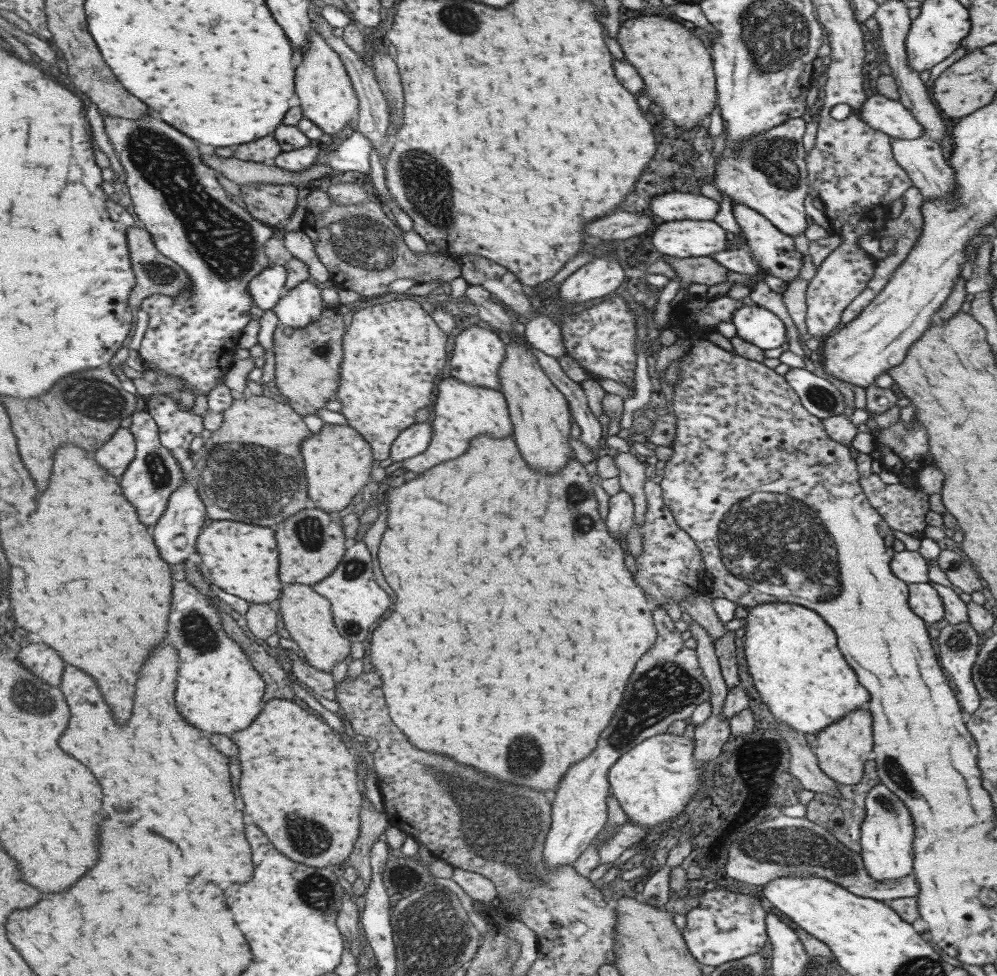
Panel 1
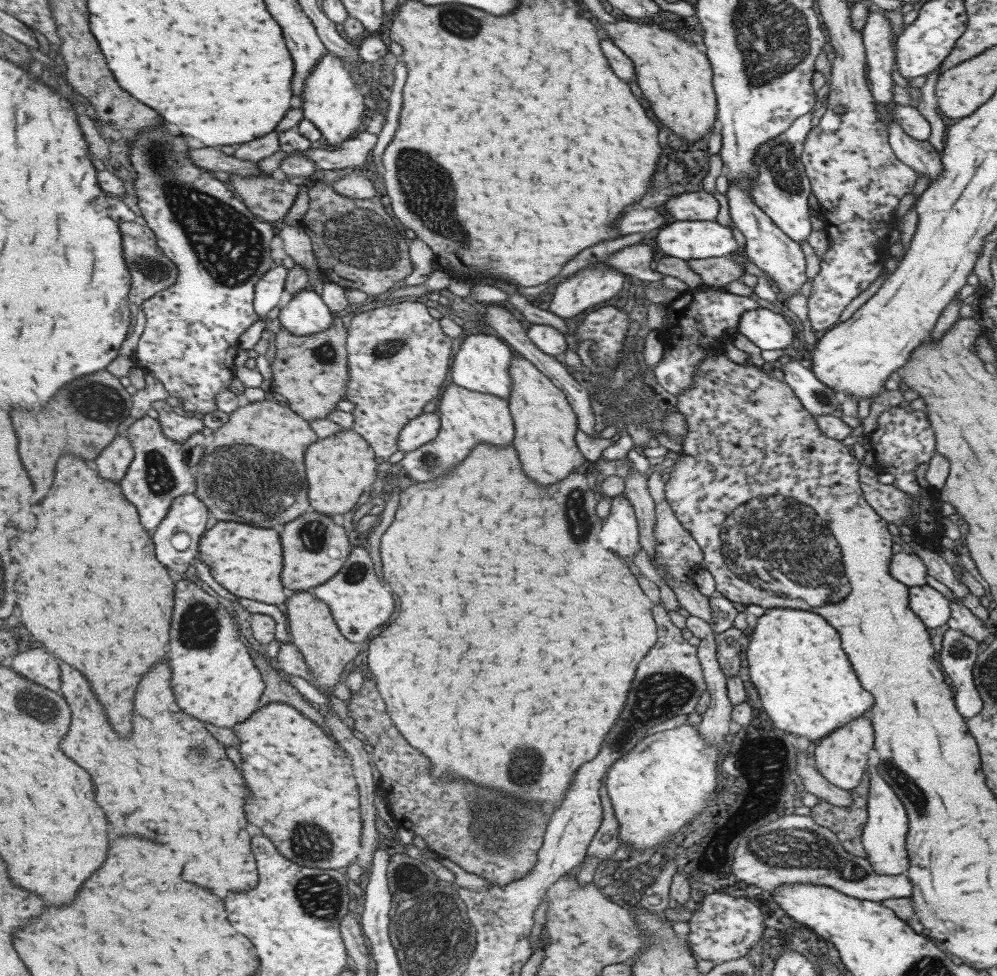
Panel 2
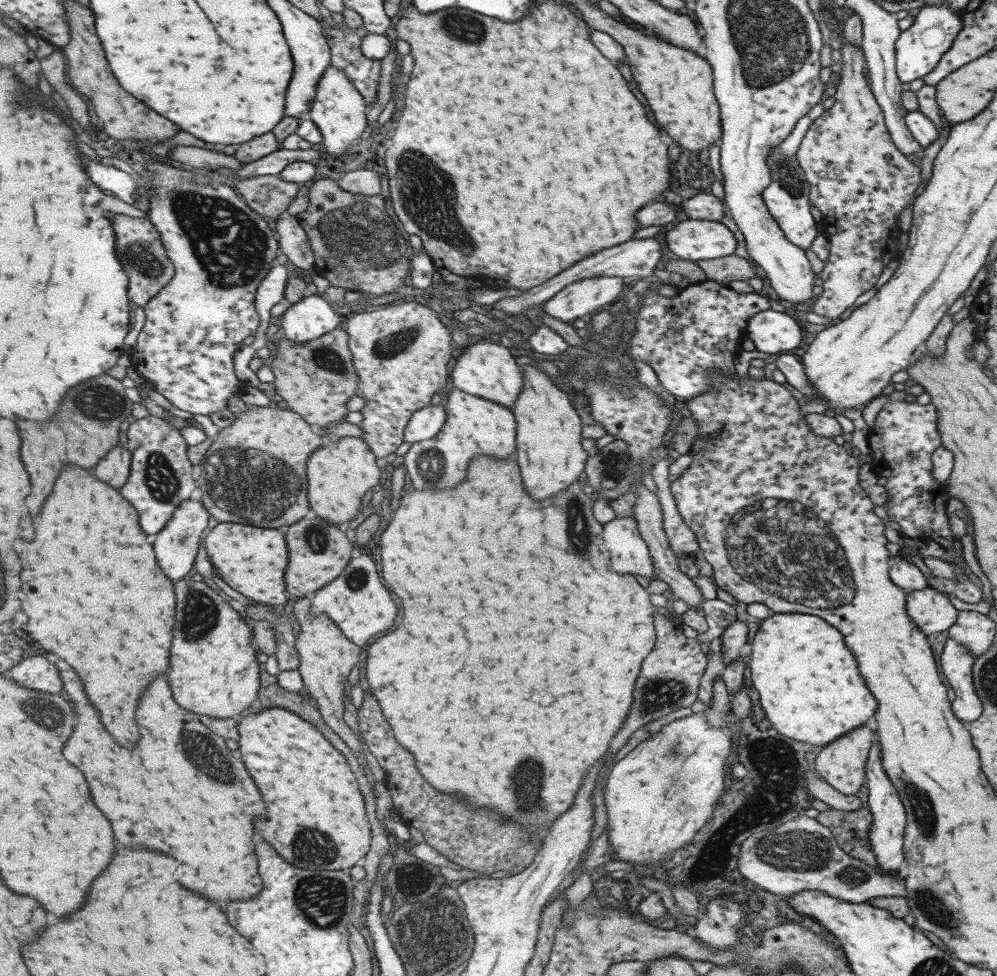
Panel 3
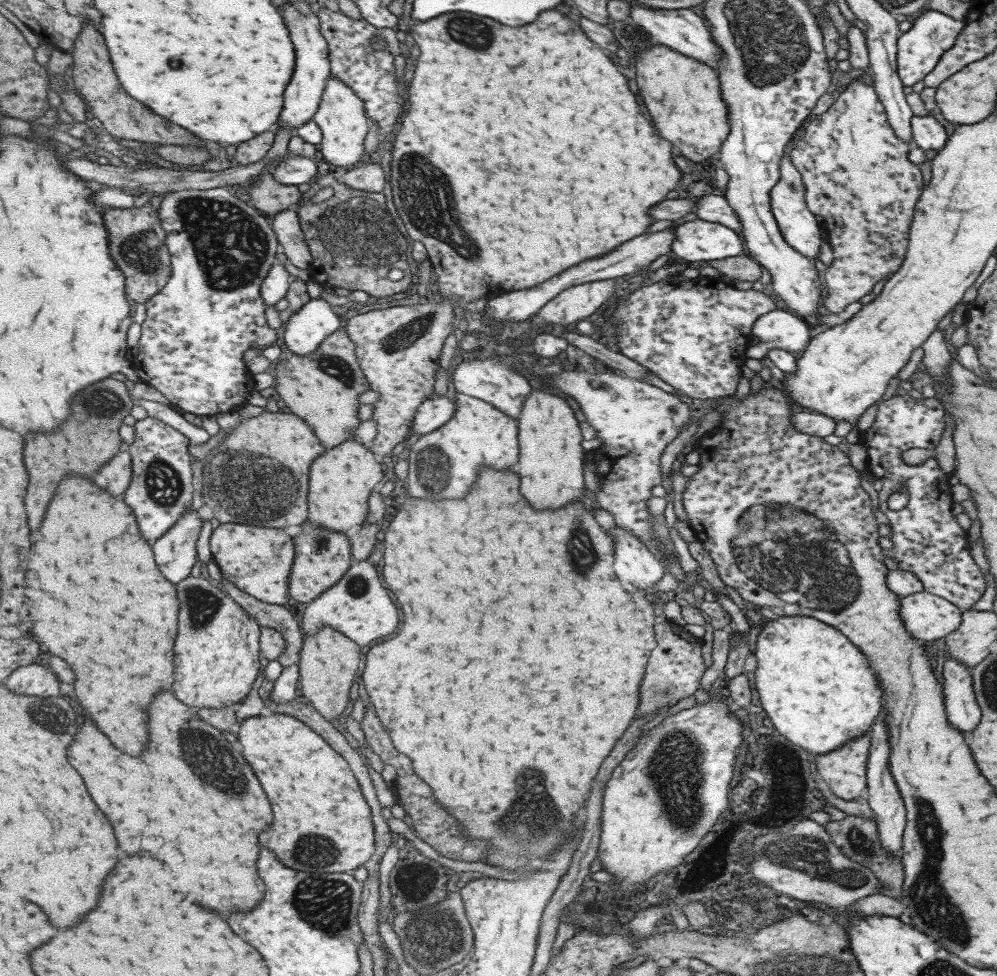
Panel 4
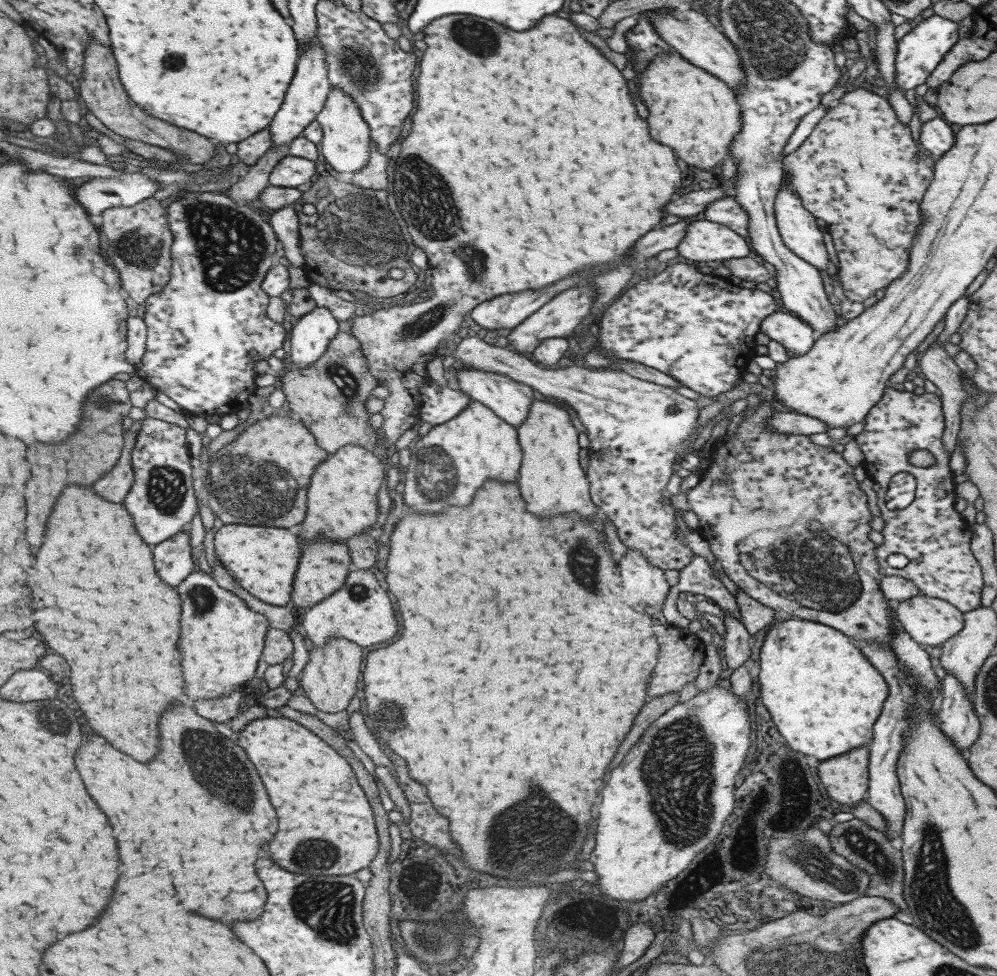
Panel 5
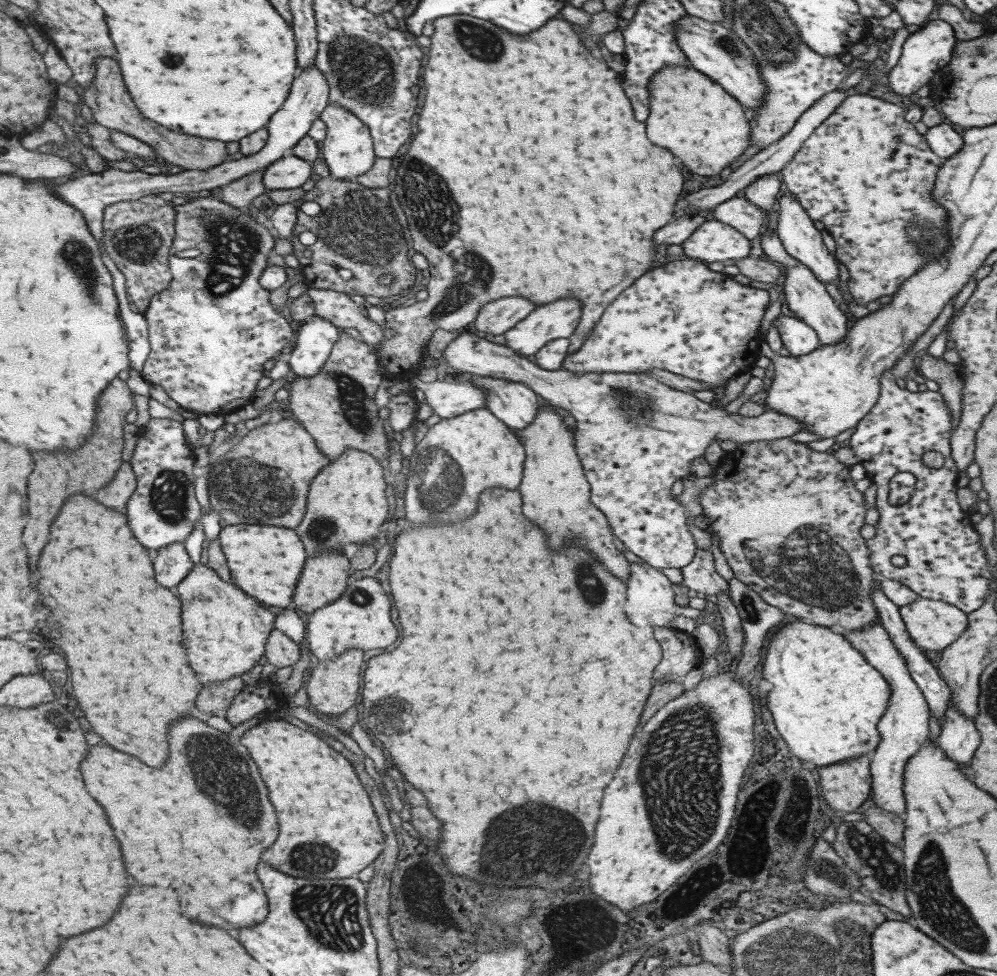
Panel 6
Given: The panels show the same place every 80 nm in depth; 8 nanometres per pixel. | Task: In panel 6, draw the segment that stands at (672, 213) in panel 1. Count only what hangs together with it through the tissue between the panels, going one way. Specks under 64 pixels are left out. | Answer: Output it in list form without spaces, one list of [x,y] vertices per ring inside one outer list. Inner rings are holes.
[[[731,197],[711,209],[711,218],[728,224],[751,240],[761,232],[763,224],[767,222],[767,212],[743,197]]]

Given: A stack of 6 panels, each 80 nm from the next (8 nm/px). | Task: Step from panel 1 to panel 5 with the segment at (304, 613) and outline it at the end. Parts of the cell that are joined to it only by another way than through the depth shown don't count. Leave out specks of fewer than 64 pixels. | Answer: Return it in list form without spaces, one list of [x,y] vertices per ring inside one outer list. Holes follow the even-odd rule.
[[[331,637],[324,647],[310,650],[309,662],[305,665],[299,685],[312,704],[320,711],[336,714],[351,704],[361,681],[361,666],[365,652],[355,641],[343,637]]]

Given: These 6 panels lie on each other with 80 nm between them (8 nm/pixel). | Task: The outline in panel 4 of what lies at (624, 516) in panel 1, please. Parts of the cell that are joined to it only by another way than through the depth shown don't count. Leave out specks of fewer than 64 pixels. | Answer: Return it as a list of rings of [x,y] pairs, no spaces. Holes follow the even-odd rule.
[[[617,525],[609,529],[607,536],[612,543],[615,576],[627,586],[627,590],[644,592],[653,588],[664,570],[652,552],[631,531]]]

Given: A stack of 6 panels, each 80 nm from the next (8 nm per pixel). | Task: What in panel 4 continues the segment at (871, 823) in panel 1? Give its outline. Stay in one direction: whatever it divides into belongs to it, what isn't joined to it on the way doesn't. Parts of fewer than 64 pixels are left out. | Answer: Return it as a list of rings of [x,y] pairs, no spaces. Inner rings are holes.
[[[886,720],[875,722],[869,732],[870,745],[868,748],[868,757],[866,760],[866,788],[864,796],[868,802],[869,808],[873,811],[876,824],[877,839],[881,849],[887,853],[898,855],[901,849],[902,832],[906,823],[906,810],[900,793],[892,776],[888,772],[888,756],[890,751],[887,740]]]

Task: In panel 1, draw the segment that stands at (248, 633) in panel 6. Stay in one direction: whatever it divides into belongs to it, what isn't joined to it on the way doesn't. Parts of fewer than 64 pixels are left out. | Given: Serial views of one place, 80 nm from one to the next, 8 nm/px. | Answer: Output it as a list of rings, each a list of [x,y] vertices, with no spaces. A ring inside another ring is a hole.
[[[180,576],[183,582],[175,582],[175,600],[173,600],[173,608],[171,608],[171,624],[169,624],[169,638],[175,640],[175,646],[179,648],[179,656],[183,656],[183,676],[179,676],[179,692],[177,692],[177,704],[179,704],[179,712],[183,712],[183,716],[187,716],[187,720],[191,720],[191,724],[195,724],[195,728],[211,732],[211,734],[234,734],[239,730],[249,728],[255,722],[257,716],[262,714],[265,704],[263,696],[265,696],[265,686],[267,681],[261,676],[261,673],[255,668],[251,662],[250,656],[243,650],[241,644],[233,640],[224,628],[224,620],[219,616],[218,610],[210,604],[210,598],[203,596],[197,588],[193,588],[184,576]]]

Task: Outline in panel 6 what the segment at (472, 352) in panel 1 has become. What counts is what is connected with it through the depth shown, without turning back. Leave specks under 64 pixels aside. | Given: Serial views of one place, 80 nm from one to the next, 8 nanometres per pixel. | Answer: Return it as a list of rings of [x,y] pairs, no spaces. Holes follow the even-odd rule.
[[[465,375],[473,385],[483,389],[486,408],[509,429],[525,429],[538,410],[537,396],[523,383]]]

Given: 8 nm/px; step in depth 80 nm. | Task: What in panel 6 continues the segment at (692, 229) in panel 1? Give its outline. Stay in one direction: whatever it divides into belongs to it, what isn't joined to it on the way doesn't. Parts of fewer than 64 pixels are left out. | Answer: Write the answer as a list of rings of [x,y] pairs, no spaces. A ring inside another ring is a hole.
[[[710,219],[699,224],[680,246],[688,258],[705,263],[730,263],[747,257],[749,241],[728,224]]]

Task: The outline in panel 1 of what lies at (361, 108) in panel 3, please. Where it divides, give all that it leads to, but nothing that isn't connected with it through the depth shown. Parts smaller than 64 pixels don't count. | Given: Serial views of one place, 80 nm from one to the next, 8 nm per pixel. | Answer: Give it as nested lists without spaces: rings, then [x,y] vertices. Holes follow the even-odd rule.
[[[315,28],[310,30],[305,54],[297,66],[297,94],[301,96],[304,116],[318,124],[327,137],[338,132],[353,130],[357,121],[359,97],[351,75],[342,56],[328,43],[328,40]]]

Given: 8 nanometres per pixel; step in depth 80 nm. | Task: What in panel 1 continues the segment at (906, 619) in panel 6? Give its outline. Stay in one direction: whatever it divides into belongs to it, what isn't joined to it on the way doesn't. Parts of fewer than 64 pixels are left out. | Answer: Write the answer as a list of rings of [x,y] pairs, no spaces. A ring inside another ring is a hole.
[[[909,583],[908,607],[928,625],[944,618],[943,603],[937,591],[927,583]]]

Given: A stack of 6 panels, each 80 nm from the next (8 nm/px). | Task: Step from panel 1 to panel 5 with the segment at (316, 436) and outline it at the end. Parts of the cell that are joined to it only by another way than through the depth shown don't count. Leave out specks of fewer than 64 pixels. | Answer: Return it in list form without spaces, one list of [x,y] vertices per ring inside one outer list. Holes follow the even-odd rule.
[[[347,445],[335,454],[330,454],[314,472],[310,482],[309,512],[307,512],[307,520],[303,522],[303,536],[346,542],[347,538],[361,535],[365,529],[372,530],[370,526],[380,518],[380,510],[377,510],[377,492],[385,484],[385,476],[387,476],[385,464],[369,448]]]

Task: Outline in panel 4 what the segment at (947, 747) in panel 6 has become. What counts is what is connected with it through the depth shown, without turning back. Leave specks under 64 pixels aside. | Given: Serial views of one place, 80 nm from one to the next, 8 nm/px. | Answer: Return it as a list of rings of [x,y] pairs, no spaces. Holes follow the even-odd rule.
[[[944,657],[941,670],[947,720],[956,730],[971,732],[979,722],[981,711],[975,700],[970,671],[953,657]]]

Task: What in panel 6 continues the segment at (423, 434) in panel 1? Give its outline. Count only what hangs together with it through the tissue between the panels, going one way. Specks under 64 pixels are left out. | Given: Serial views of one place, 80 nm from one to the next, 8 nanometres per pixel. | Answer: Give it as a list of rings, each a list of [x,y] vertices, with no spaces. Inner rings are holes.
[[[465,378],[464,382],[461,379],[461,384],[416,380],[415,385],[424,393],[426,404],[441,420],[451,419],[464,412],[486,406],[485,391]]]

